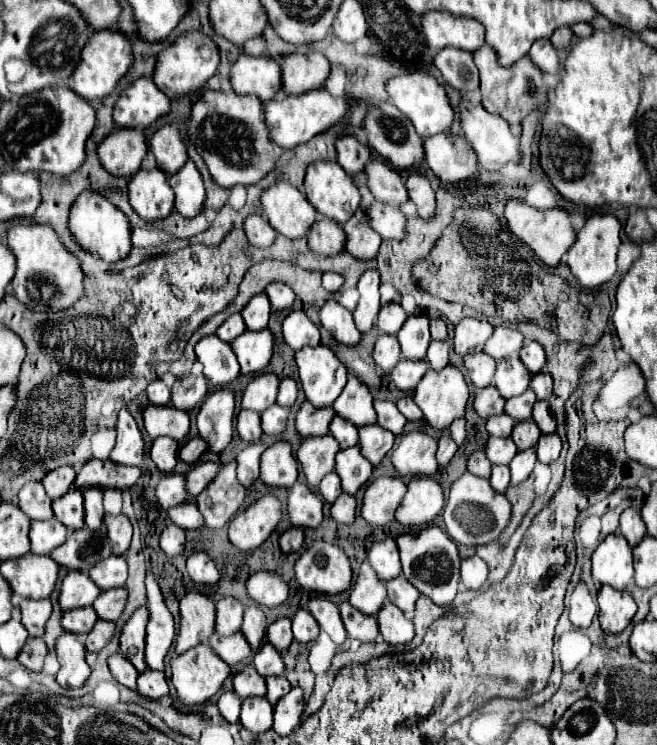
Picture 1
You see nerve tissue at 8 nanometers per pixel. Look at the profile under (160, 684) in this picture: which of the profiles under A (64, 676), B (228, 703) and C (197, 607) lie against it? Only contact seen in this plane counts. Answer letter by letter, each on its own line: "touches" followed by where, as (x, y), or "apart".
A: apart
B: apart
C: apart

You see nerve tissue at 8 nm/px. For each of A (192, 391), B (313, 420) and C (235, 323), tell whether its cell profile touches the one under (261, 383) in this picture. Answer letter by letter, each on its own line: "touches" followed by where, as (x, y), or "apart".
A: apart
B: apart
C: apart

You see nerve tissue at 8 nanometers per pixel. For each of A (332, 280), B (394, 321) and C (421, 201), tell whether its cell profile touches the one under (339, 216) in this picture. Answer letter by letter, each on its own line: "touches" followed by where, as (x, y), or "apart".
A: apart
B: apart
C: apart

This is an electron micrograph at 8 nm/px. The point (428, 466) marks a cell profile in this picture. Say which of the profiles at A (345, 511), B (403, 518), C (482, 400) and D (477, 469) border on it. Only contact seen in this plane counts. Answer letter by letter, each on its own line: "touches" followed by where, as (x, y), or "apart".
A: apart
B: touches (419, 476)
C: apart
D: apart

